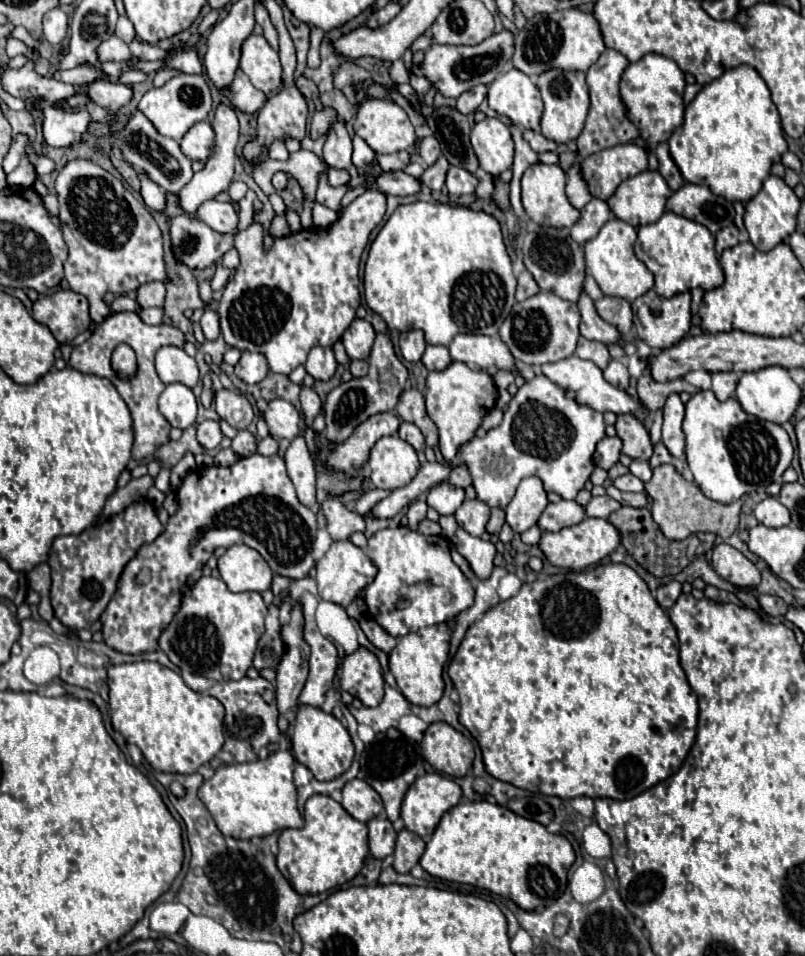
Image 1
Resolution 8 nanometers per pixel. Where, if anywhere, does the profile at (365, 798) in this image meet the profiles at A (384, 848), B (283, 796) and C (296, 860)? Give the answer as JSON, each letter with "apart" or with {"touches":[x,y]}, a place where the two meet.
{"A":{"touches":[374,817]},"B":"apart","C":{"touches":[350,814]}}

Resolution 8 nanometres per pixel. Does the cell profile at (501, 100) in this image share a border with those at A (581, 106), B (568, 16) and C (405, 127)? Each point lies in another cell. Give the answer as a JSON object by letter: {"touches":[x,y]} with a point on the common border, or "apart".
{"A":{"touches":[542,101]},"B":{"touches":[523,72]},"C":"apart"}

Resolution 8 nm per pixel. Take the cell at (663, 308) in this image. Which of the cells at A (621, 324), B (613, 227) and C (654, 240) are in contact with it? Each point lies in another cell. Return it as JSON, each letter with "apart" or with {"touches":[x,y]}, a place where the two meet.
{"A":{"touches":[633,315]},"B":{"touches":[642,294]},"C":{"touches":[670,296]}}

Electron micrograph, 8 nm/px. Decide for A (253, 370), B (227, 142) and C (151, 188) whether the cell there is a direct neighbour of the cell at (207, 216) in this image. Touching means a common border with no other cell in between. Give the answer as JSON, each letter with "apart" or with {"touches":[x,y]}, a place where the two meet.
{"A":"apart","B":{"touches":[203,203]},"C":"apart"}

